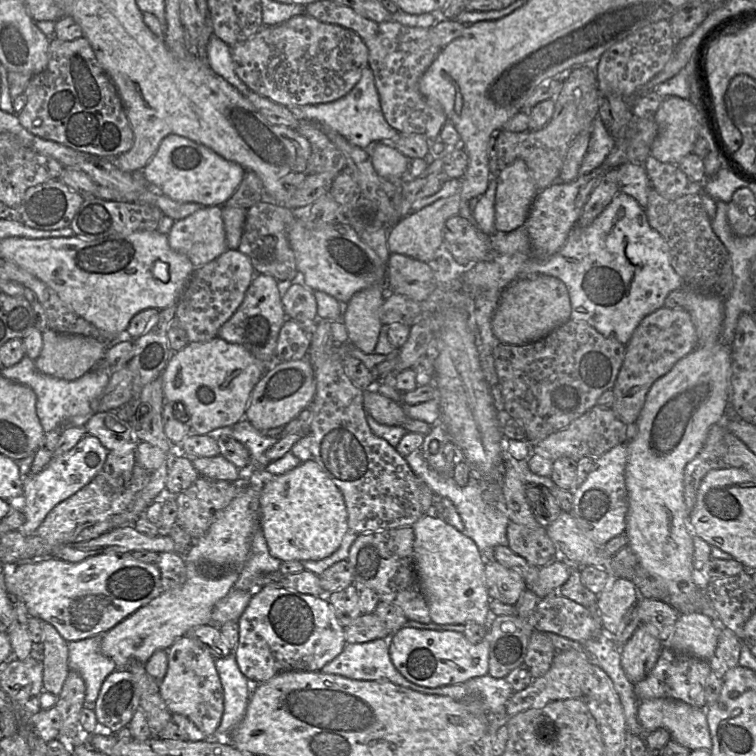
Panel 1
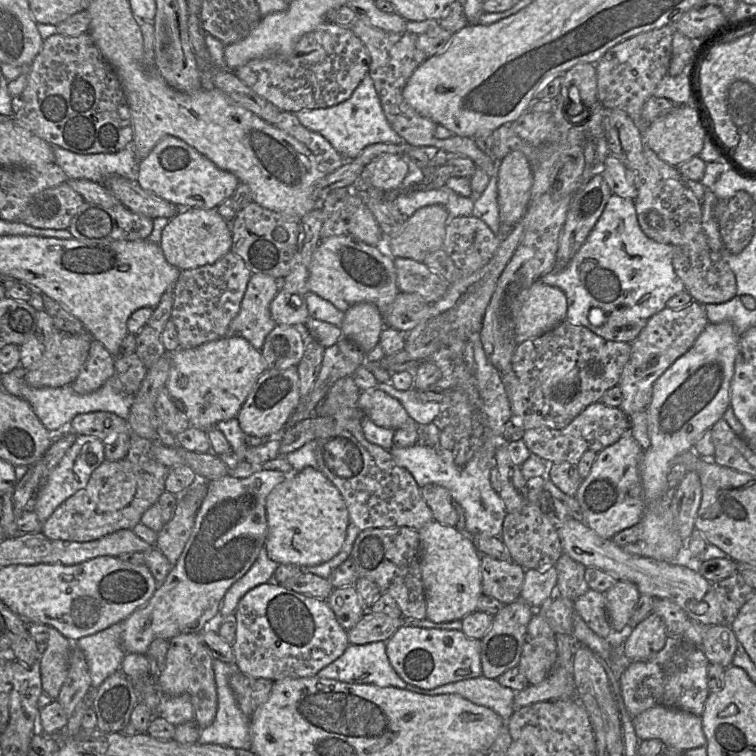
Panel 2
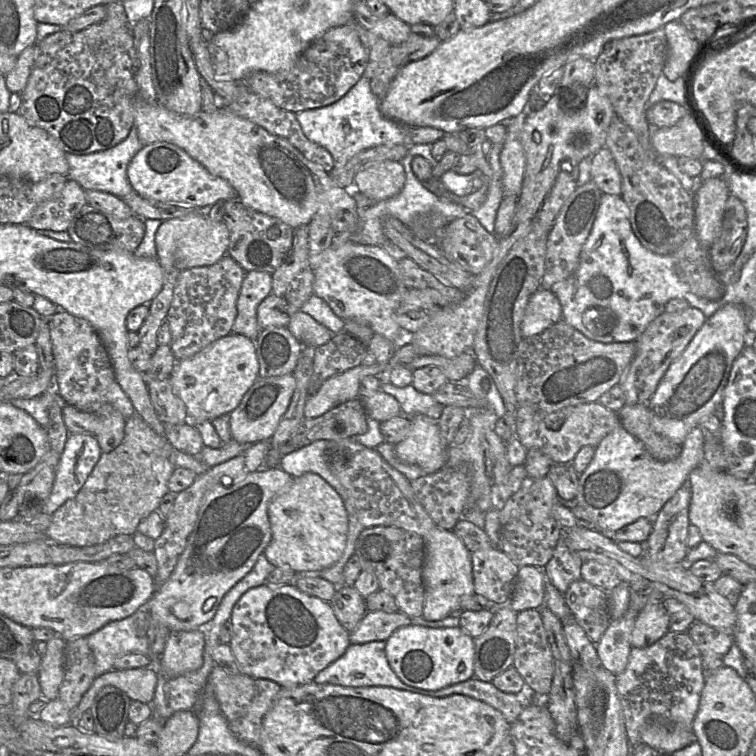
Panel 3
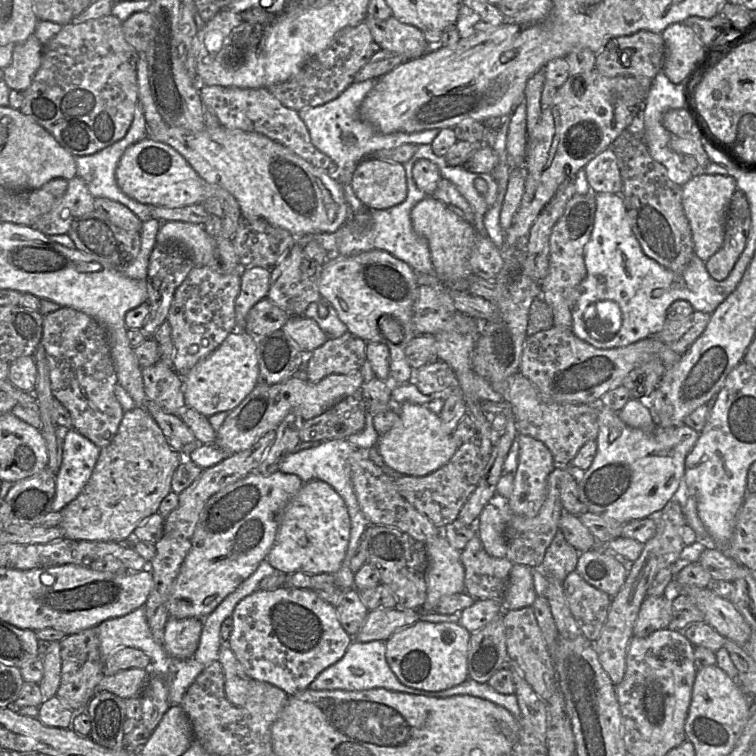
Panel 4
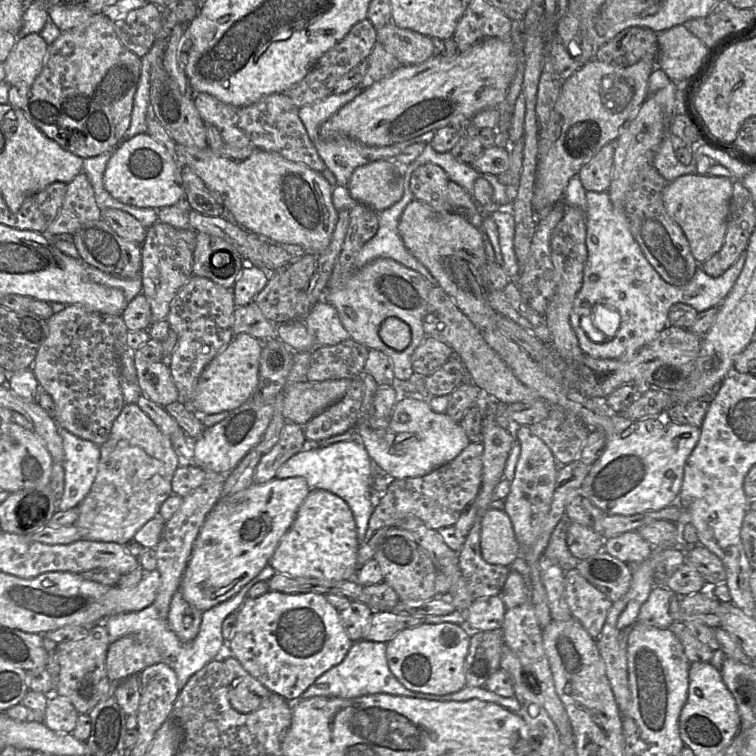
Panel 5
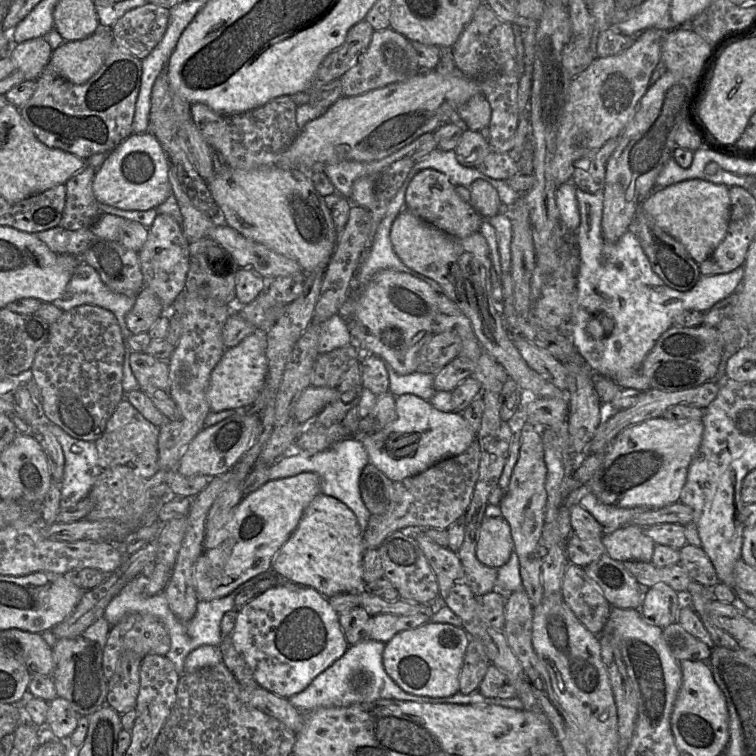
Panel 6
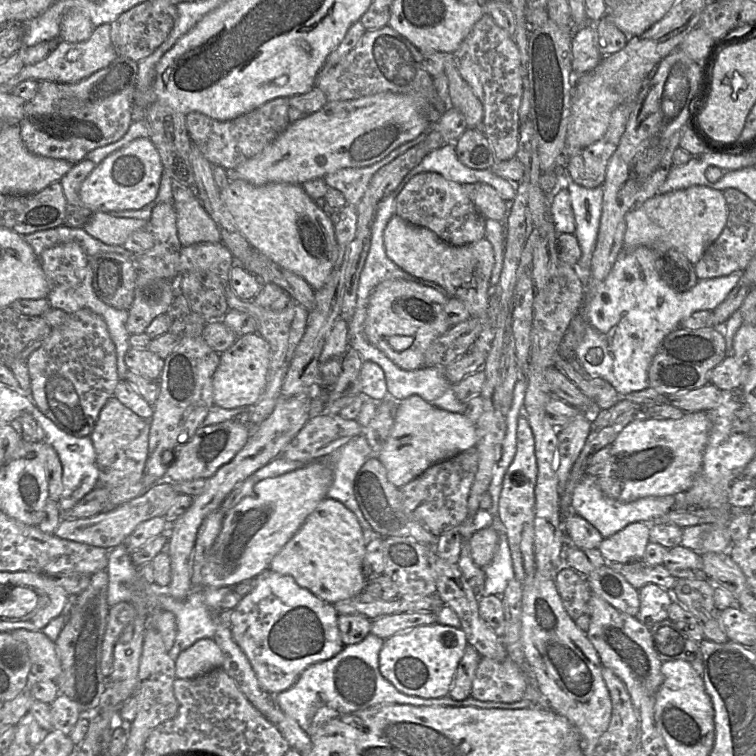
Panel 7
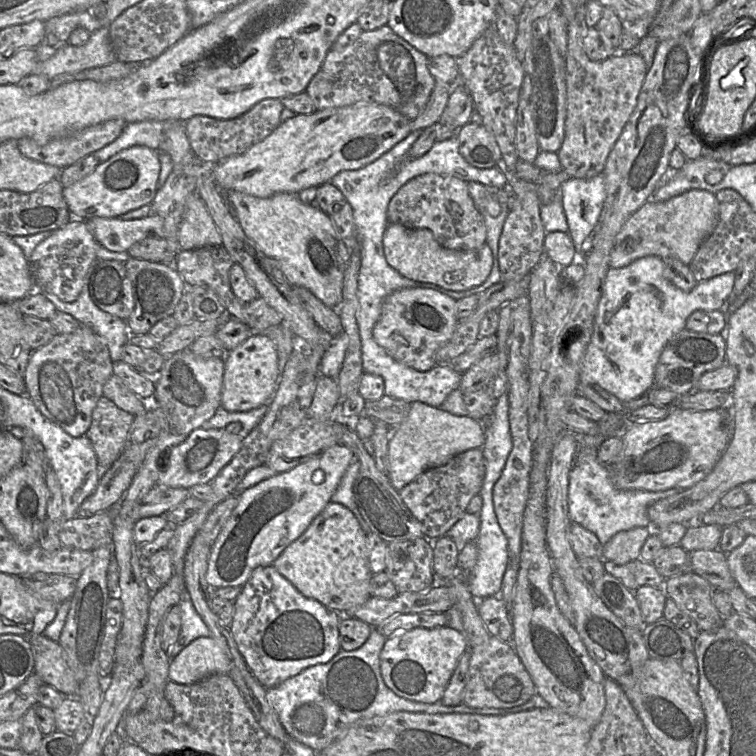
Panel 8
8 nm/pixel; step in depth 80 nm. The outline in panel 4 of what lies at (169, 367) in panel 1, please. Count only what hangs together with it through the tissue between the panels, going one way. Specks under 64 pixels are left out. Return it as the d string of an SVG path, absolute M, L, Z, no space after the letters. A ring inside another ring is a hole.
M234 330L206 358L182 377L185 405L205 417L236 408L257 384L258 339L244 330Z

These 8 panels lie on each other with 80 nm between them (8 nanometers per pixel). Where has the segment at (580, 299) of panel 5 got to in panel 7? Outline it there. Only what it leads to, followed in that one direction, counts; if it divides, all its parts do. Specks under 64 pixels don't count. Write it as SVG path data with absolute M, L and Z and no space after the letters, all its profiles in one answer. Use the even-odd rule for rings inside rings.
M569 175L561 176L560 185L567 183L571 207L575 218L574 235L578 241L581 256L574 265L575 272L584 288L584 303L580 310L583 321L583 334L575 349L575 356L584 370L593 377L609 382L620 396L634 391L642 391L650 387L648 370L663 339L681 327L681 323L695 311L713 311L720 305L743 276L743 271L735 271L729 275L710 279L701 279L686 292L676 292L659 276L655 267L653 249L639 246L623 250L617 257L607 277L596 282L591 276L591 260L596 245L603 201L603 186L585 188L571 180Z

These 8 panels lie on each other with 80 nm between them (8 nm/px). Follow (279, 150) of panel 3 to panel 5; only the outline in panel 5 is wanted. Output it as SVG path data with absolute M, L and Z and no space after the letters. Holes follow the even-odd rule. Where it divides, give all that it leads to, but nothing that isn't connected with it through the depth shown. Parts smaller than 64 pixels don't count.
M176 144L176 154L180 166L190 167L209 189L217 192L222 197L224 207L228 211L228 221L239 225L251 233L266 237L278 244L297 245L303 249L304 254L319 256L328 247L338 220L338 211L332 202L333 187L320 172L314 171L304 164L286 160L278 153L265 152L256 148L234 149L224 145L223 150L217 153L213 152L209 147L204 149L193 149Z

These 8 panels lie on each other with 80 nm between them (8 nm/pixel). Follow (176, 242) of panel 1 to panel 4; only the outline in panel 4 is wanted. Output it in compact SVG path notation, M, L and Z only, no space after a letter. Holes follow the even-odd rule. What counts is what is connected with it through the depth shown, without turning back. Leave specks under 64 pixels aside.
M165 221L160 225L156 235L156 243L177 242L185 247L195 266L206 266L213 259L216 240L204 229L204 225Z

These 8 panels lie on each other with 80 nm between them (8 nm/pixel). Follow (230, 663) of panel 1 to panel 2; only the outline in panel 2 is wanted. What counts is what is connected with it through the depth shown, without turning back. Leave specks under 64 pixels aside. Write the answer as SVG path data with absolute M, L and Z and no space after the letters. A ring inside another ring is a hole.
M213 659L218 708L213 723L201 729L197 743L216 744L250 751L250 718L245 716L239 708L229 686L232 665L234 664L226 664Z

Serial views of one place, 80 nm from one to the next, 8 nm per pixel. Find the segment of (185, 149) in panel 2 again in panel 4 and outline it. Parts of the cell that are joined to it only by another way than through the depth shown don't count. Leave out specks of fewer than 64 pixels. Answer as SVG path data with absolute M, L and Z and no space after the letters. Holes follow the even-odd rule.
M146 138L129 146L123 153L115 172L116 182L129 198L149 206L185 207L200 204L209 197L224 199L224 216L220 236L231 241L241 212L236 199L218 185L207 183L187 161L169 145Z

